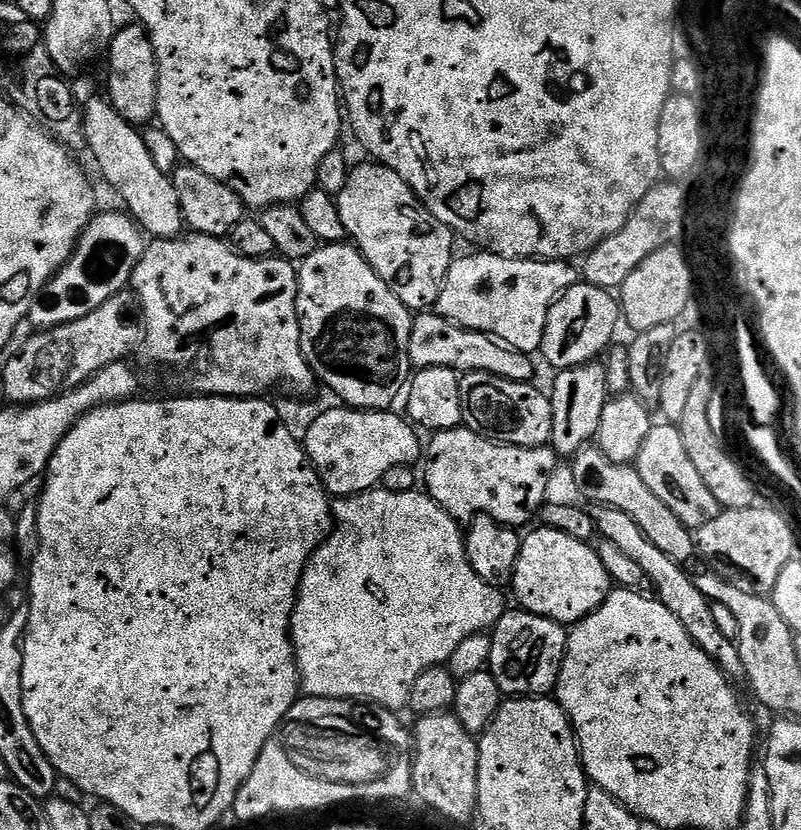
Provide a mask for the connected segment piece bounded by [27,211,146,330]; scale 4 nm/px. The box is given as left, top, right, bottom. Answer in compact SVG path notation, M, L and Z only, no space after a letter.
M123 211L102 212L93 215L92 221L76 242L75 252L45 286L36 305L28 311L27 323L33 324L33 329L53 328L78 318L86 318L86 314L98 310L98 306L131 285L132 275L146 247L145 233Z

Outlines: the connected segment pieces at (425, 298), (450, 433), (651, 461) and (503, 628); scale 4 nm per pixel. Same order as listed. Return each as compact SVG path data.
M379 162L367 163L349 171L346 186L336 197L345 233L409 310L431 309L438 302L454 259L454 234L433 218L411 186L394 170Z
M463 426L437 432L431 439L426 444L428 465L424 472L422 468L422 484L427 495L457 522L488 516L499 524L521 526L531 516L533 519L545 503L548 472L554 471L558 463L552 447L516 448L513 444L496 444Z
M653 423L641 452L635 458L634 467L638 474L642 474L642 482L646 482L646 486L654 490L654 495L662 498L662 502L666 502L666 506L670 506L670 510L674 510L674 514L678 514L678 518L690 530L701 528L706 522L718 518L722 511L718 498L710 494L710 489L706 487L706 482L702 482L694 462L690 462L686 455L682 434L675 423Z
M523 610L505 611L491 629L492 649L487 671L508 698L544 698L560 681L560 668L568 648L569 629L557 620Z

